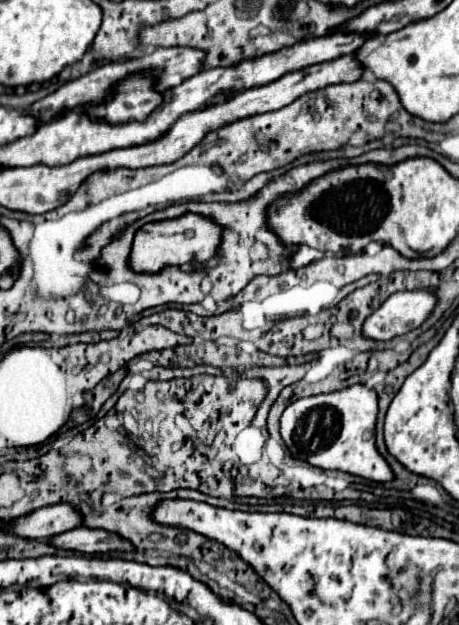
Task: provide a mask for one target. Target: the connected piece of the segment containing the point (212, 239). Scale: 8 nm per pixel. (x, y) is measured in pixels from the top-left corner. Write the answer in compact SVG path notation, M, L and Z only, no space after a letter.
M184 213L174 219L146 223L132 241L128 267L134 273L160 273L166 267L182 267L186 263L206 263L216 257L222 243L222 227L210 217L198 213Z

